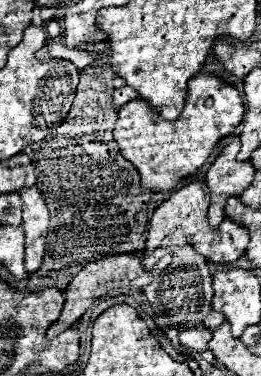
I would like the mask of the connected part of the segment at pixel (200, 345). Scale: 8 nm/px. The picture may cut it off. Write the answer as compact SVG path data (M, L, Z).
M192 327L192 329L180 329L180 343L184 347L190 347L196 353L202 353L208 349L208 341L212 339L212 331L206 327Z

